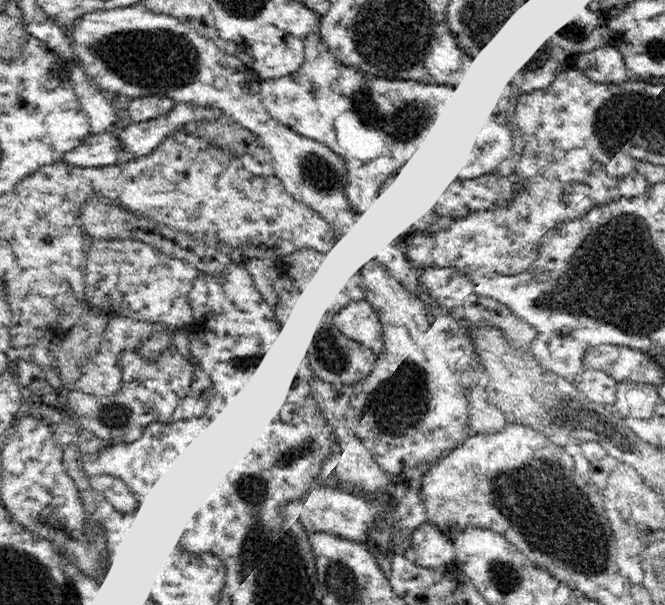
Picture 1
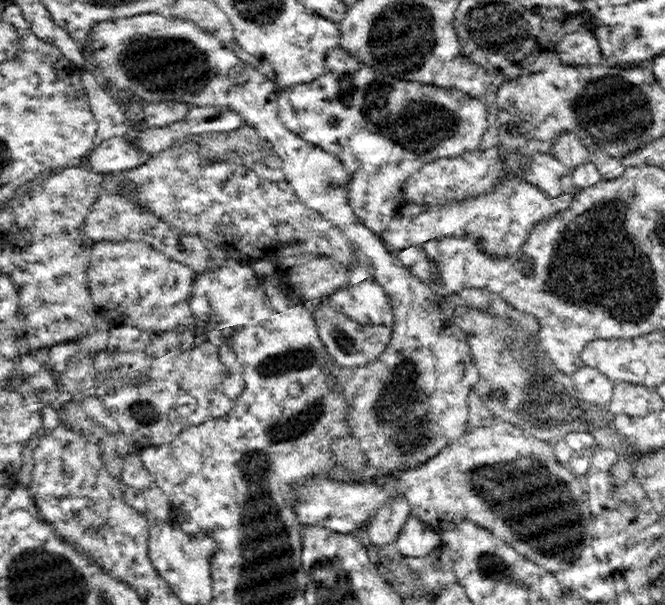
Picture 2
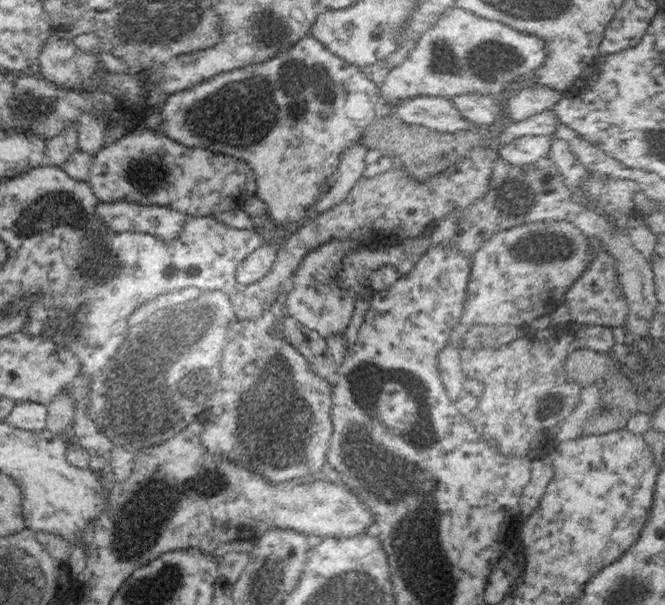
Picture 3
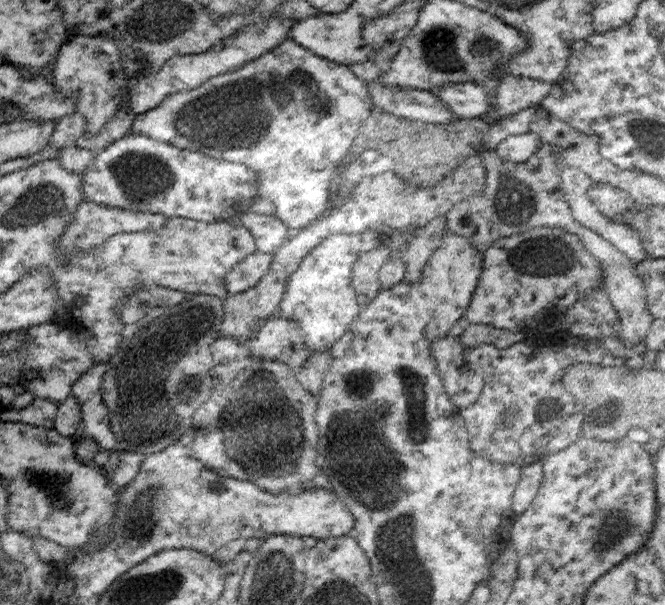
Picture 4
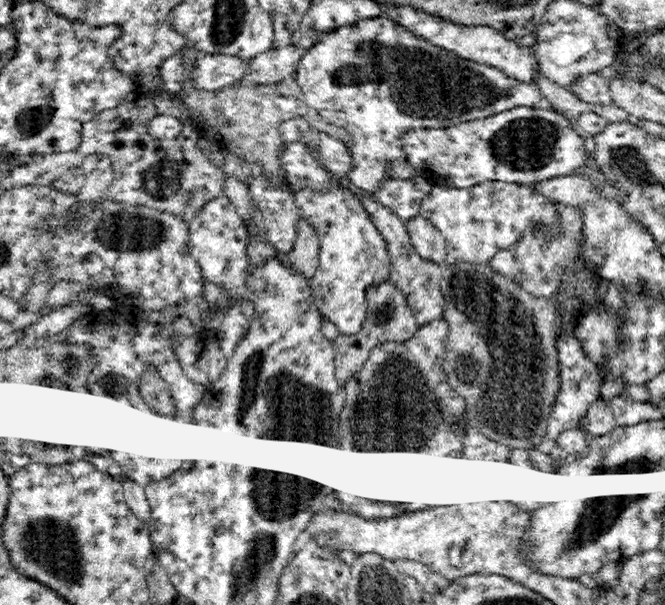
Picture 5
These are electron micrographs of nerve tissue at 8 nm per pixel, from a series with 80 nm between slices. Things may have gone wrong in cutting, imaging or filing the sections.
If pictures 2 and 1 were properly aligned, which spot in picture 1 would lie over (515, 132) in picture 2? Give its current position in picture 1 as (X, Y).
(541, 151)

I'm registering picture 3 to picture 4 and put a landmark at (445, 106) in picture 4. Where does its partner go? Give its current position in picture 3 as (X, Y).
(447, 110)

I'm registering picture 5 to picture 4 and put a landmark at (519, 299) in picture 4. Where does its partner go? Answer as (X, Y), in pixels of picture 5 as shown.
(152, 275)

